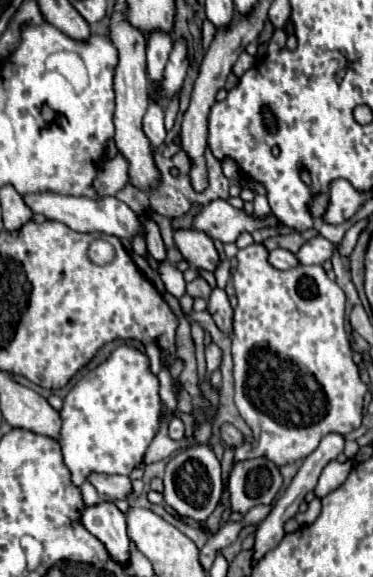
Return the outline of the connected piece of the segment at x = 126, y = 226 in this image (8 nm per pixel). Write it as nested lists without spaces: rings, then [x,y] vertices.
[[[26,194],[22,196],[24,202],[30,202],[30,210],[36,214],[46,216],[48,220],[58,220],[64,222],[66,226],[70,226],[72,230],[78,232],[102,232],[102,234],[110,234],[110,236],[118,236],[118,238],[126,238],[132,240],[134,234],[144,234],[138,216],[118,198],[102,198],[98,202],[90,200],[90,198],[74,198],[74,196],[60,196],[60,194]]]

